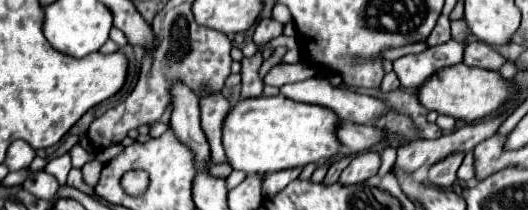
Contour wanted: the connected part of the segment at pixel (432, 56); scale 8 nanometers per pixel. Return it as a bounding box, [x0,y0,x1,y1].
[393,40,463,90]

